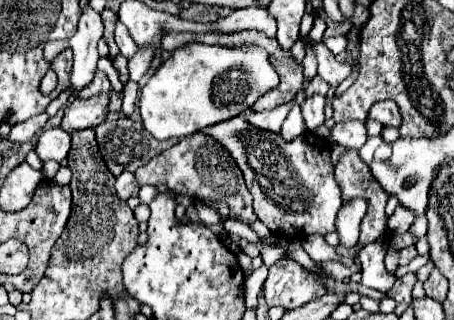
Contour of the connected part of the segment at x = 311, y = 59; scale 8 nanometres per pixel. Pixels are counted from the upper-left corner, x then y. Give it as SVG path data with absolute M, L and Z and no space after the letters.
M301 35L301 41L303 41L305 51L307 51L305 61L303 61L303 71L305 71L307 77L315 77L317 75L317 55L315 55L315 49L309 45L309 41L307 41L305 35Z

